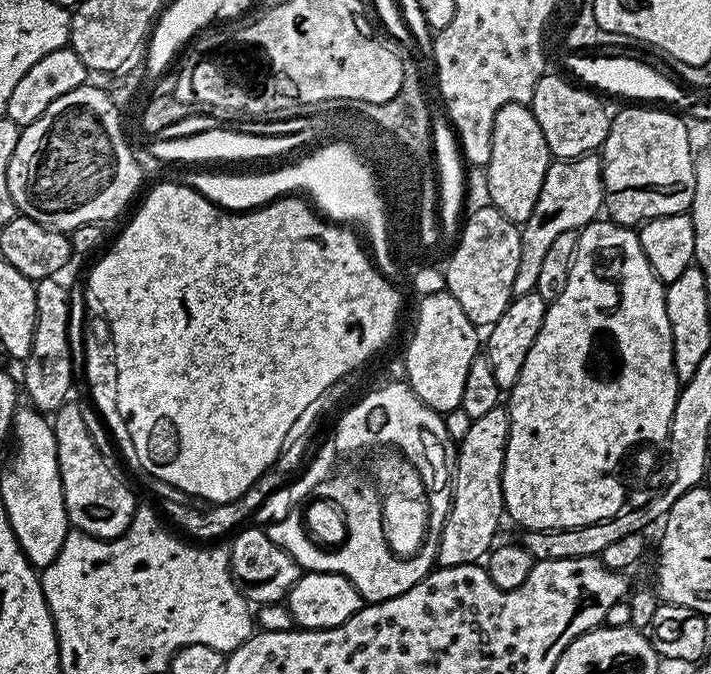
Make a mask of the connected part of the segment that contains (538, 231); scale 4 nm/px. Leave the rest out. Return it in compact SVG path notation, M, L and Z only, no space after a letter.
M589 154L573 160L553 159L546 170L546 178L542 178L542 190L538 190L538 202L534 202L534 210L530 210L530 218L526 218L526 222L519 225L520 253L518 254L518 274L514 274L513 297L535 292L538 273L542 271L542 265L546 263L546 253L549 252L550 245L557 240L558 234L579 233L581 228L585 228L601 215L603 208L604 169L599 155Z

